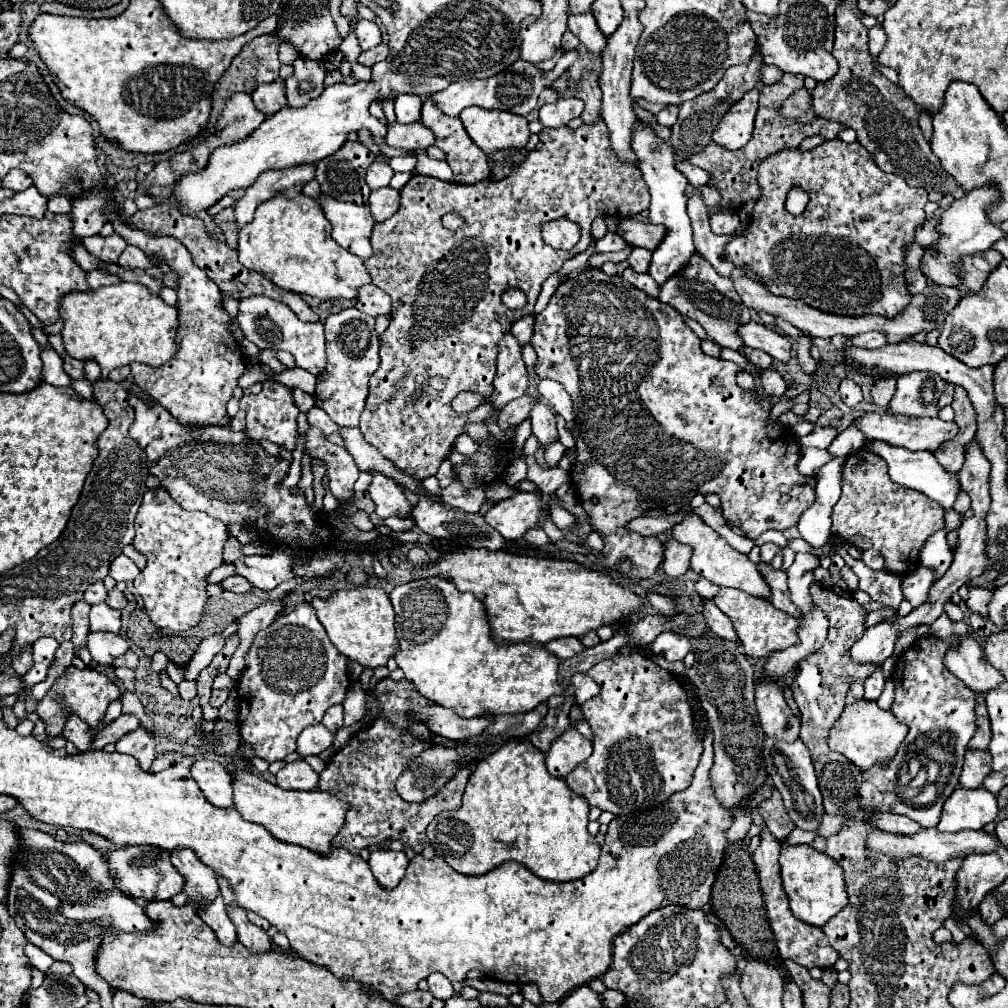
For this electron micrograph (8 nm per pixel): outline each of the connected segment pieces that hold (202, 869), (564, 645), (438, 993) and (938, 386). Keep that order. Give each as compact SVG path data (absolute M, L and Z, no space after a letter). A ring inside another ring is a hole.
M184 848L180 852L174 852L172 866L176 868L176 872L180 872L184 876L186 884L184 884L182 892L186 894L188 904L192 904L196 908L196 912L200 912L200 908L204 904L208 904L208 900L212 900L212 896L220 894L216 874L210 868L206 868L192 850Z
M552 640L546 644L546 650L552 652L556 658L564 660L564 658L572 658L574 654L582 652L584 646L580 644L580 640Z
M434 972L434 974L428 976L426 980L428 980L428 984L430 984L430 992L432 992L434 998L438 998L438 1000L448 1000L448 998L454 994L452 982L450 982L444 974Z
M910 372L910 374L902 374L898 378L896 384L896 394L892 396L888 410L890 414L896 416L908 416L908 418L924 418L924 416L938 416L940 408L938 408L938 400L934 400L932 404L922 404L922 396L920 390L926 384L934 390L936 398L940 398L942 390L944 390L944 380L940 380L940 376L932 374L932 372Z

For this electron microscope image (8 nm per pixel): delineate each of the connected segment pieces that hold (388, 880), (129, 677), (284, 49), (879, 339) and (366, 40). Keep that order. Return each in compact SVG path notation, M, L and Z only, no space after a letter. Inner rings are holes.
M374 850L370 860L370 870L376 878L376 882L380 884L380 888L396 888L396 884L400 884L408 860L404 852L394 852L394 850Z
M116 668L116 676L122 680L122 684L126 686L126 690L134 690L134 670L128 670L128 668Z
M284 42L280 44L278 54L280 54L280 62L282 64L292 64L298 58L298 52L292 48L292 44L284 44Z
M868 332L868 334L856 334L856 336L850 336L844 346L860 346L860 348L866 348L866 350L872 350L872 348L882 348L886 346L886 336L882 332Z
M360 20L356 22L354 26L354 32L356 32L356 38L358 38L358 44L362 50L370 50L374 46L378 46L382 42L382 34L380 34L380 28L370 22L370 20Z

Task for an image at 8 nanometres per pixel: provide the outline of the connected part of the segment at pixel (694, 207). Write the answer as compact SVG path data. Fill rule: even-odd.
M700 188L692 190L692 196L688 200L688 216L692 220L692 230L694 230L694 244L696 244L696 252L700 256L704 256L704 260L708 260L708 264L712 264L712 268L716 268L718 274L722 276L732 276L734 274L734 266L722 258L722 248L726 246L728 240L732 240L741 234L747 227L746 224L739 225L736 232L731 235L716 236L710 230L708 224L708 212L704 208L704 200L700 200Z

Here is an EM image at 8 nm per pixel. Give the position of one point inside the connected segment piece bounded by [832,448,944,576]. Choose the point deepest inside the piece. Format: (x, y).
(873, 512)

